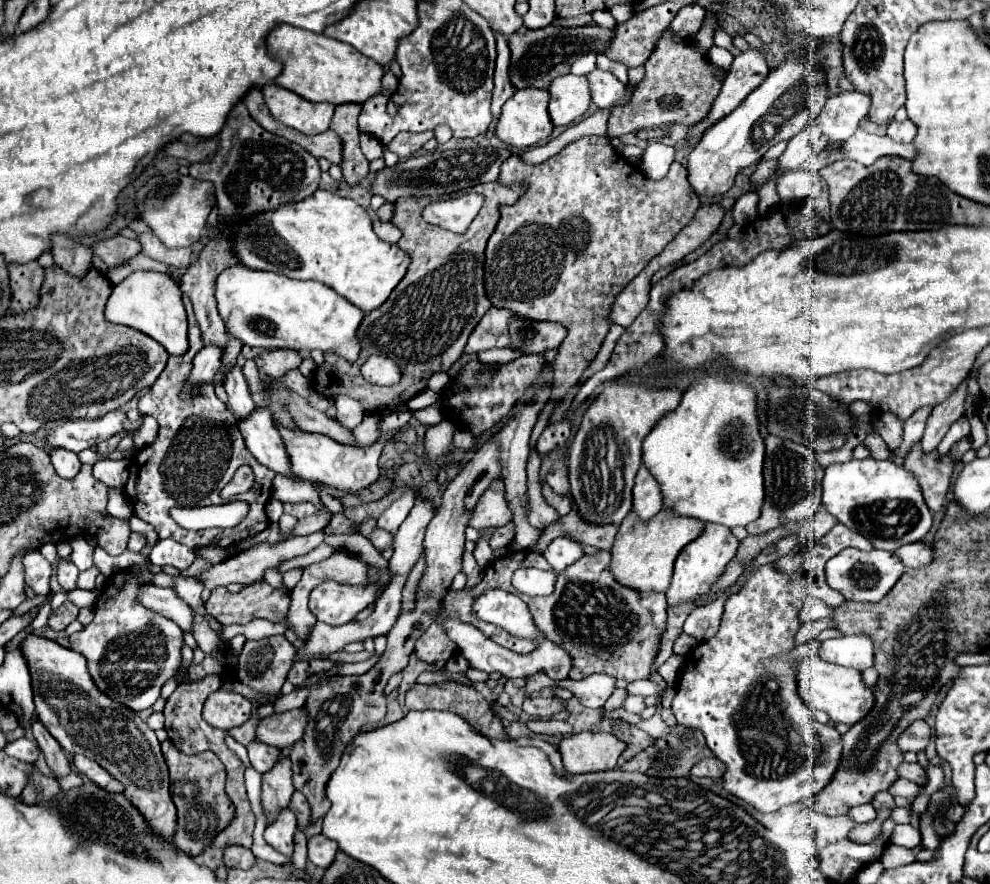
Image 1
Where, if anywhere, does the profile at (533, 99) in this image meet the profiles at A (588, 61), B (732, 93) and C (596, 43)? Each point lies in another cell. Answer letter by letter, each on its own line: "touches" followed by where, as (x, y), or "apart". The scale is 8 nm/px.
A: apart
B: apart
C: touches (532, 87)

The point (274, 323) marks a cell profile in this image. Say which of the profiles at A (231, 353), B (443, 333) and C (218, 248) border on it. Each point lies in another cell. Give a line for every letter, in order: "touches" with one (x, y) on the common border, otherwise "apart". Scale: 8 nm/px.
A: touches (236, 338)
B: touches (358, 343)
C: touches (215, 297)

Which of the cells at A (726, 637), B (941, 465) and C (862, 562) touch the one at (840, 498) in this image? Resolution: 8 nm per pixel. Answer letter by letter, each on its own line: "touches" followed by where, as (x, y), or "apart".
A: touches (857, 532)
B: touches (920, 489)
C: touches (884, 549)

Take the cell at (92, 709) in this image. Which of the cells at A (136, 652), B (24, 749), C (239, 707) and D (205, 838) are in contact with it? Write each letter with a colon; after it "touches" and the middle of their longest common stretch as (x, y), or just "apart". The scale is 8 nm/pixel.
A: touches (96, 684)
B: apart
C: apart
D: touches (169, 790)

